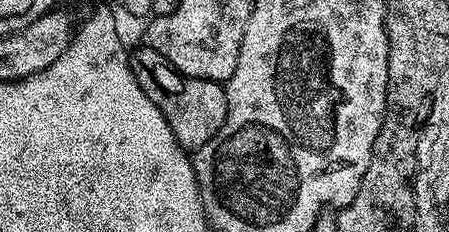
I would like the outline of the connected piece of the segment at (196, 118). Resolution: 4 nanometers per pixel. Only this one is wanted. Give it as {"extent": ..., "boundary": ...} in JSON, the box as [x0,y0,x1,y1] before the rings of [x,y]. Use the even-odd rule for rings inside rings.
{"extent":[130,44,228,150],"boundary":[[[145,44],[139,45],[130,54],[130,67],[148,100],[152,100],[152,104],[164,112],[164,120],[168,120],[168,128],[172,128],[183,150],[199,150],[208,144],[208,140],[212,140],[212,136],[216,136],[216,132],[220,132],[228,112],[226,87],[223,83],[185,78],[172,64],[168,64],[168,60],[164,60],[164,56],[160,56],[160,52]]]}

